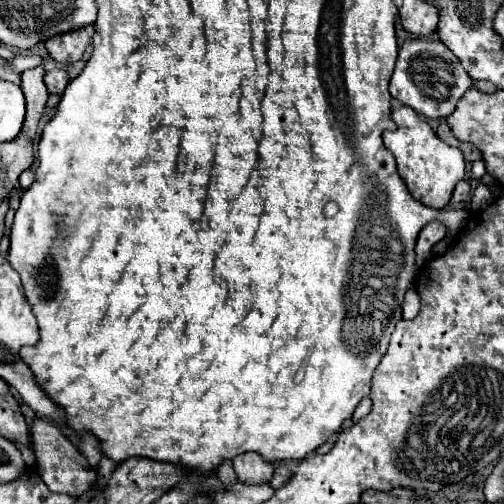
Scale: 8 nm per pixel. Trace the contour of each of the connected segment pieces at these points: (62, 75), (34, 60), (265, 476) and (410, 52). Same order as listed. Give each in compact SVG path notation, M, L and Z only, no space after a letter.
M54 68L44 74L44 82L50 94L62 94L64 88L68 86L68 74L62 68Z
M16 54L16 56L14 56L14 58L10 58L8 62L12 64L14 72L22 74L24 70L38 66L38 64L40 64L40 56L24 56L24 54Z
M246 452L234 458L234 470L238 474L238 480L244 484L264 484L270 482L274 474L274 466L268 466L258 454Z
M406 40L398 52L396 68L390 78L392 98L432 120L450 116L456 108L456 102L470 86L472 80L468 78L456 56L438 40Z

